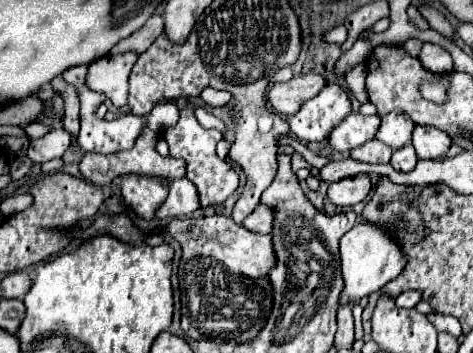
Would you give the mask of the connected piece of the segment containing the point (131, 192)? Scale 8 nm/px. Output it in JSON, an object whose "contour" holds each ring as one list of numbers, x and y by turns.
{"contour":[[123,176,121,178,121,194,125,204,143,220,155,218,155,208,163,204,167,198,169,184,161,178,149,178,149,176]]}

